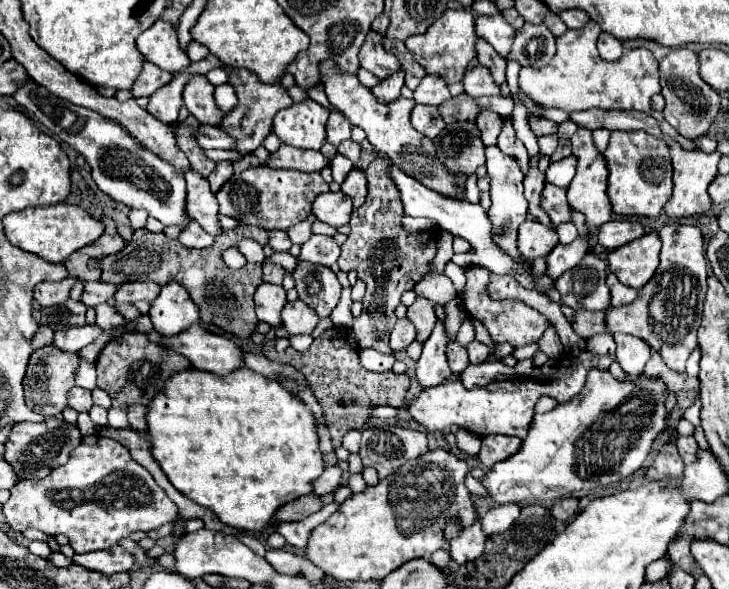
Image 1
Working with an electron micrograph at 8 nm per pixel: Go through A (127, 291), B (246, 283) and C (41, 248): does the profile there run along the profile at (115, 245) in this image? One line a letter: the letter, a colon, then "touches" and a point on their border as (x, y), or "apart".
A: apart
B: touches (111, 254)
C: touches (92, 241)

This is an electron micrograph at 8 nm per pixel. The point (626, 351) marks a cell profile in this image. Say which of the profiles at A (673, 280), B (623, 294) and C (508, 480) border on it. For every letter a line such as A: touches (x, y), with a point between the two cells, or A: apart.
A: touches (633, 335)
B: apart
C: touches (634, 375)

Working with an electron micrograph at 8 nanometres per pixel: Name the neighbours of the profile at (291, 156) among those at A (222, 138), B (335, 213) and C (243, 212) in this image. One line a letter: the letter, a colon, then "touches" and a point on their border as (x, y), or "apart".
A: apart
B: apart
C: touches (291, 169)

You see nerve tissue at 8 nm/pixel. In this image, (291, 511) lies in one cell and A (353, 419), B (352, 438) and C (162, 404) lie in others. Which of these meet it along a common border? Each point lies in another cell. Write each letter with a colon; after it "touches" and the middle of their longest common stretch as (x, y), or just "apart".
A: apart
B: apart
C: touches (290, 501)

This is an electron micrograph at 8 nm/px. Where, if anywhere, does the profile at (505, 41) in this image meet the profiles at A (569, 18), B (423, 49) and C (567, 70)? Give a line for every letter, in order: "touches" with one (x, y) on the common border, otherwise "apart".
A: apart
B: touches (474, 27)
C: apart

